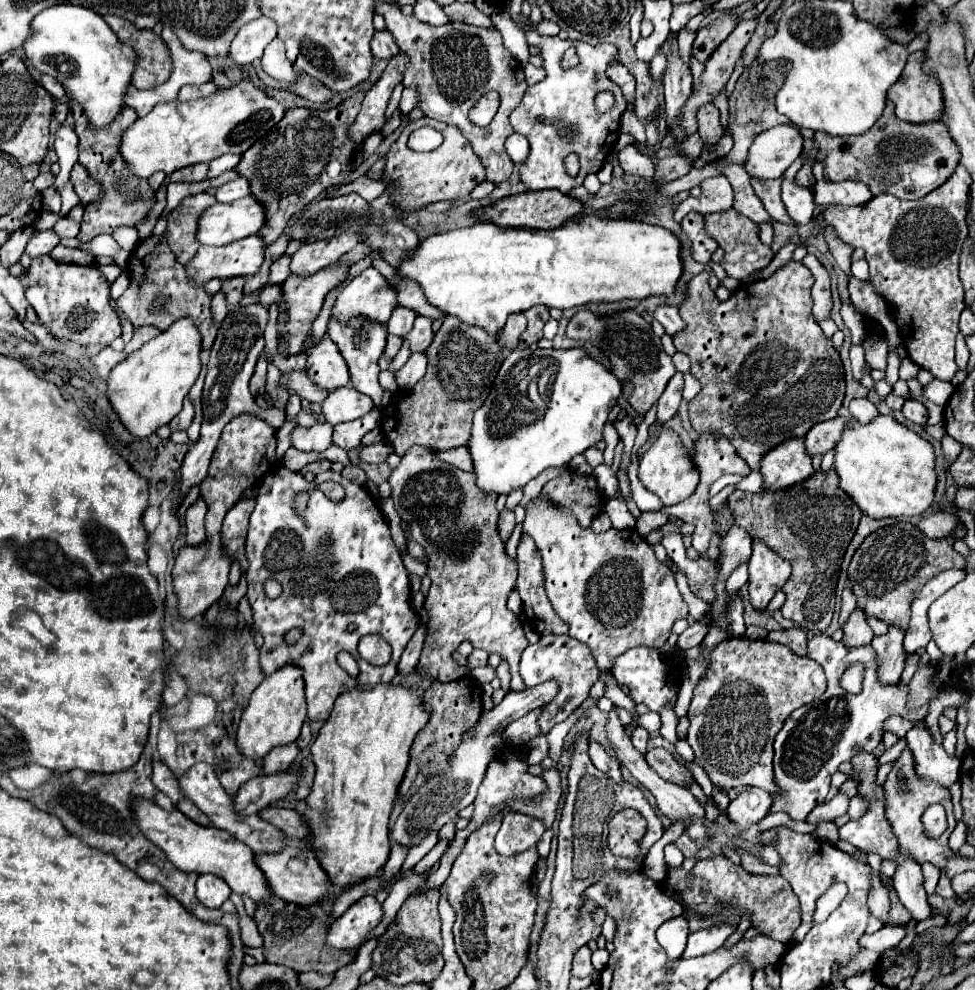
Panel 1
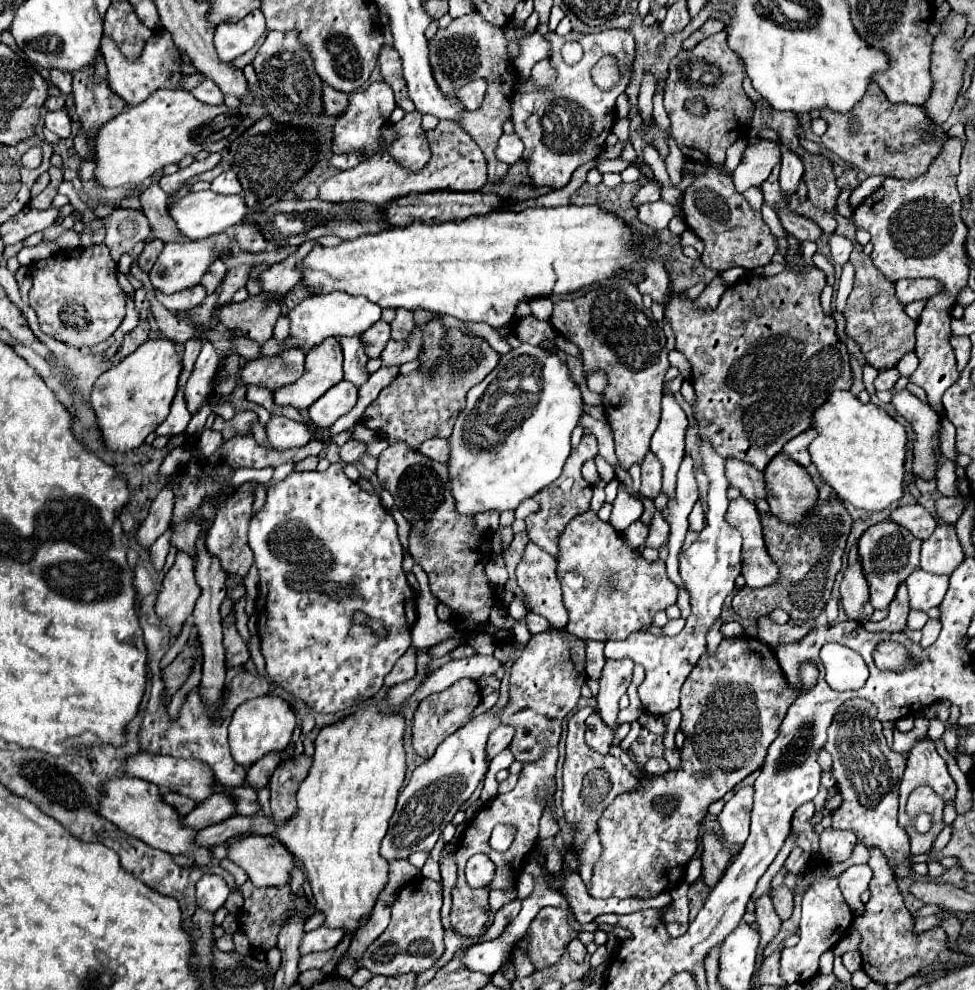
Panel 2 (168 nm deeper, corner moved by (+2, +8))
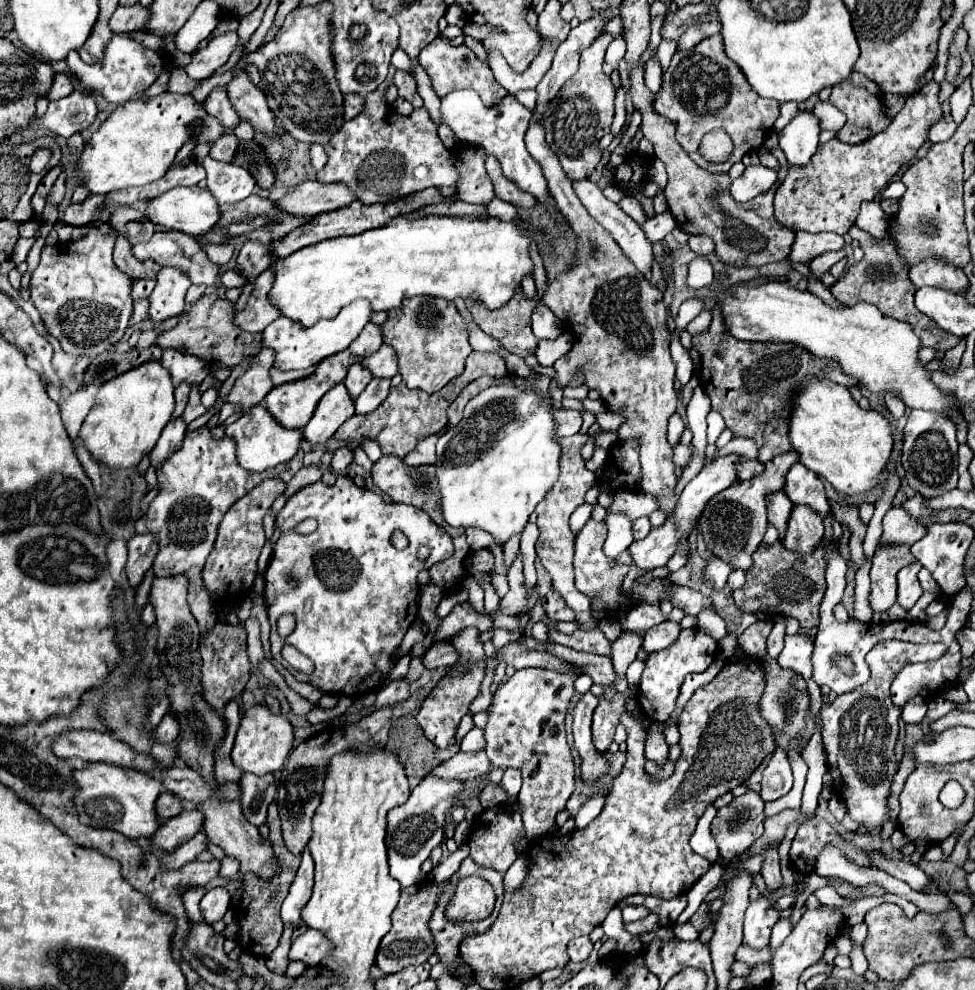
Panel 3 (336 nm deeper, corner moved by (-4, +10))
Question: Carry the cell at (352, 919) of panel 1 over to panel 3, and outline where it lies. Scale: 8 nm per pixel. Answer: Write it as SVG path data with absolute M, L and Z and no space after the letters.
M309 929L291 945L289 959L303 961L305 965L319 965L323 957L331 955L331 941L321 931Z

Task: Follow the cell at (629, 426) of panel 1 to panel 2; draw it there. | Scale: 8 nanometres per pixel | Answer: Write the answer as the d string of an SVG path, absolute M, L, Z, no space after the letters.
M619 493L617 499L613 501L609 525L617 529L617 533L623 533L631 523L635 523L641 517L641 513L643 513L643 503L639 503L633 497L621 497Z

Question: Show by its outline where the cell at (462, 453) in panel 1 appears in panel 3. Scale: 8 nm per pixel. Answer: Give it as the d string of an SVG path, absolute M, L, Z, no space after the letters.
M431 435L431 437L419 441L417 449L403 457L403 463L407 463L407 465L431 465L431 463L435 463L435 459L437 459L437 455L435 455L437 439L439 439L437 435Z

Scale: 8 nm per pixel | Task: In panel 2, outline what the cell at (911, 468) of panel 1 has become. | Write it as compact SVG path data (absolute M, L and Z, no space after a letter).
M837 389L813 411L811 429L817 431L817 437L809 443L811 461L841 501L865 511L881 511L901 499L907 433L881 407L863 405L849 391Z

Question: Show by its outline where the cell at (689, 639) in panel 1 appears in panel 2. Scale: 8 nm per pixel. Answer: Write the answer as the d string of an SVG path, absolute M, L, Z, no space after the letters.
M675 619L675 621L667 621L667 625L661 627L661 633L667 637L675 637L677 633L681 633L681 629L685 627L685 619Z

